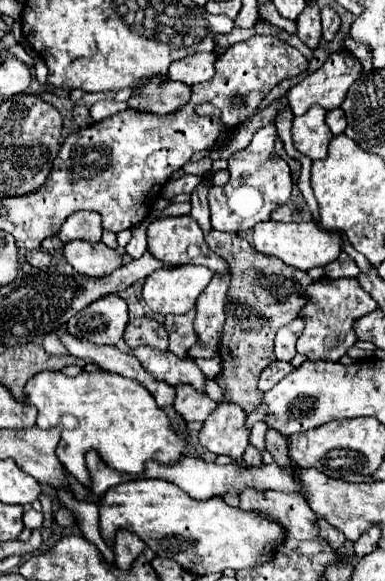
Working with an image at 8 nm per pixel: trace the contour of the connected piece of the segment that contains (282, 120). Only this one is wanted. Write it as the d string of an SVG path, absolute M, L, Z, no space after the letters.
M281 107L281 109L277 111L277 115L275 115L275 125L277 125L279 137L281 137L283 143L285 143L285 151L287 151L287 154L300 161L300 158L304 155L294 148L291 131L289 131L293 117L295 117L295 115L293 115L293 111L291 111L289 107Z

